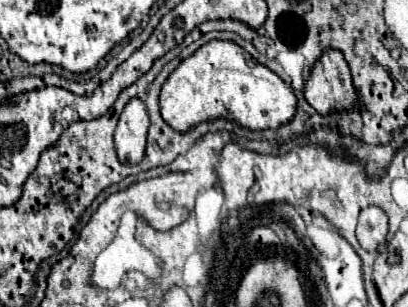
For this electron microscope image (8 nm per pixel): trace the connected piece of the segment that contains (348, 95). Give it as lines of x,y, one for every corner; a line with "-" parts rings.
325,49
321,53
321,57
311,67
303,93
307,103
321,115
357,105
357,93
351,83
351,73
339,49

